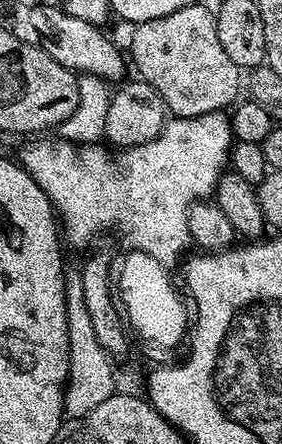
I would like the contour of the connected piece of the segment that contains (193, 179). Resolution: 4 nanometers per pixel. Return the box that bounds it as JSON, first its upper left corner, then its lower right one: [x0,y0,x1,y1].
[18,112,234,267]

